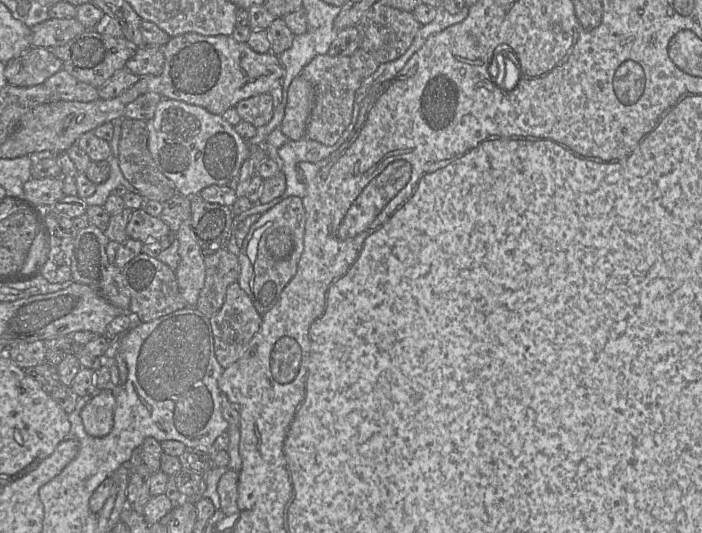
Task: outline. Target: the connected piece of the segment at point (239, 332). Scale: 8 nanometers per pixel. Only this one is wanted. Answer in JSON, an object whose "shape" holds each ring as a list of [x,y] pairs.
{"shape":[[[233,282],[227,287],[224,303],[220,310],[209,318],[214,338],[214,351],[218,363],[227,368],[242,354],[252,337],[261,326],[262,316],[255,309],[251,299],[240,287]]]}

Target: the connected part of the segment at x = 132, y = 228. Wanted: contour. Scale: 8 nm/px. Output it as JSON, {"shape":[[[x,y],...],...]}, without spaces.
{"shape":[[[143,209],[133,210],[126,227],[129,238],[142,243],[158,241],[172,233],[170,228],[159,218],[153,217]]]}

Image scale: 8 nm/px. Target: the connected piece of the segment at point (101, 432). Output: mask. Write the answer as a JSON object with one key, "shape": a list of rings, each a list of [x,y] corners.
{"shape":[[[111,389],[96,391],[80,413],[86,433],[95,438],[108,435],[114,424],[115,406],[116,398]]]}

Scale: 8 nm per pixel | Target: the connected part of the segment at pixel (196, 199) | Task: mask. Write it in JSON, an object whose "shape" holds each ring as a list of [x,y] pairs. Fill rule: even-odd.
{"shape":[[[199,195],[189,198],[191,226],[203,256],[226,248],[232,233],[231,207],[206,202]]]}

